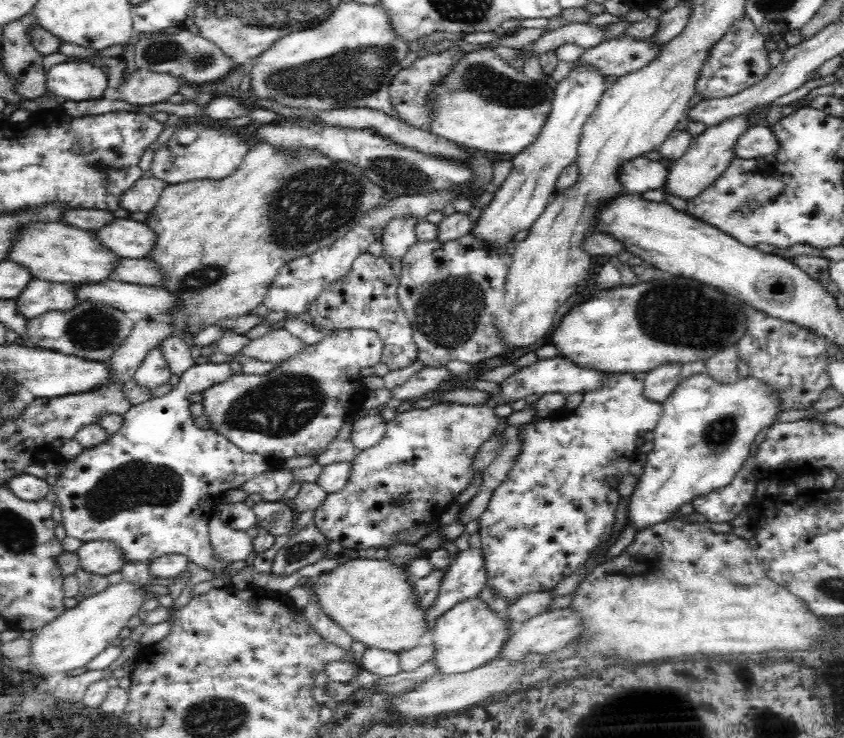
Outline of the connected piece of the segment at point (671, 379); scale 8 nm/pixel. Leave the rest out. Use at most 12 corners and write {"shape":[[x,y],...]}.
{"shape":[[661,364],[641,378],[644,396],[662,404],[683,380],[682,364]]}

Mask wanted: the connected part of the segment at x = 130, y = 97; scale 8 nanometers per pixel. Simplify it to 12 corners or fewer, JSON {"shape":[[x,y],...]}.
{"shape":[[137,70],[121,83],[121,100],[144,106],[166,102],[182,77]]}

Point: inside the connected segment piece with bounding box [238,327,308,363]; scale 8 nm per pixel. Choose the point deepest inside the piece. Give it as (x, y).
(278, 345)

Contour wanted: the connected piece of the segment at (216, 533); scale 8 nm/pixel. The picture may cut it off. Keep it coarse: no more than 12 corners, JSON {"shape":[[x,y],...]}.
{"shape":[[208,520],[212,553],[228,564],[253,554],[246,531]]}

